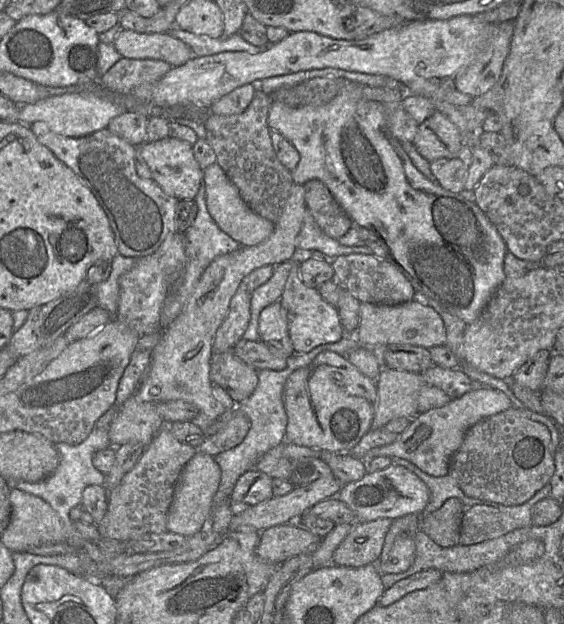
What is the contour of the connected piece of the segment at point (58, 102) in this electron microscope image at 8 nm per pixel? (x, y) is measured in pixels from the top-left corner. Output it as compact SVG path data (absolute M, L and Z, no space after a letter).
M68 93L50 96L36 103L20 106L18 122L25 125L42 122L56 134L80 138L107 128L113 118L124 112L126 111L119 102L113 102L92 95Z

